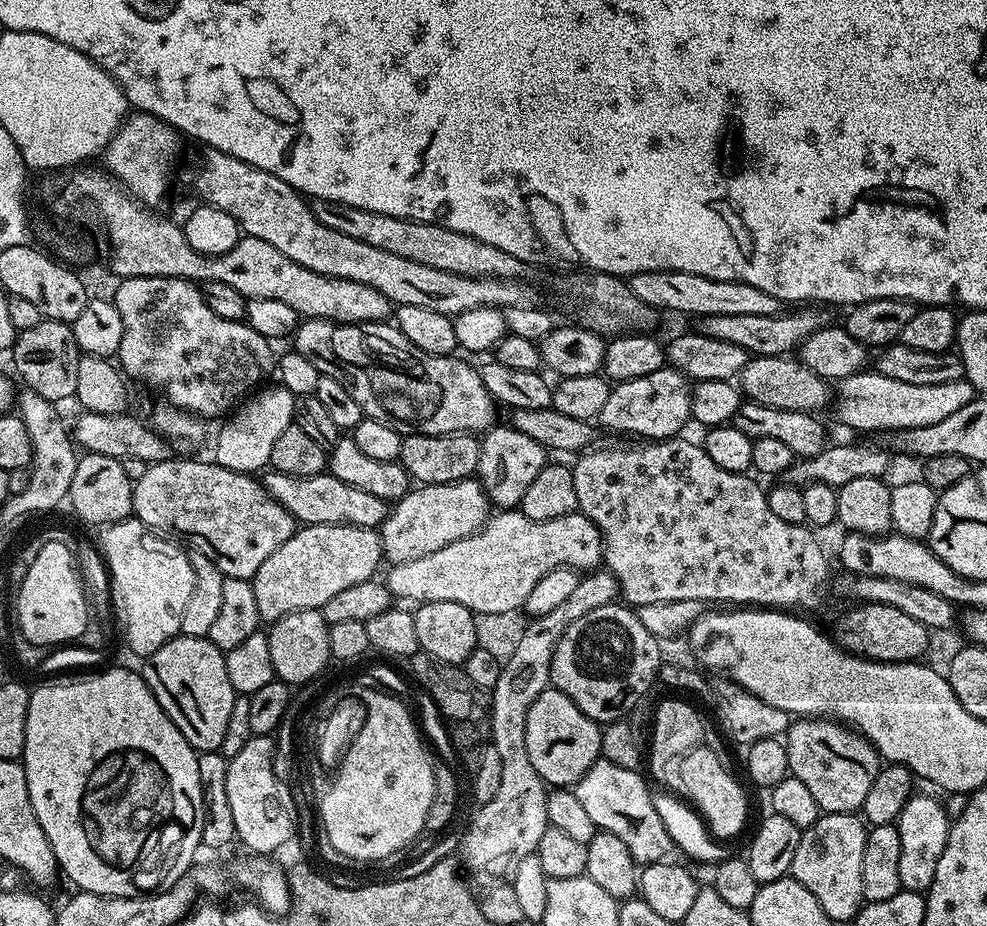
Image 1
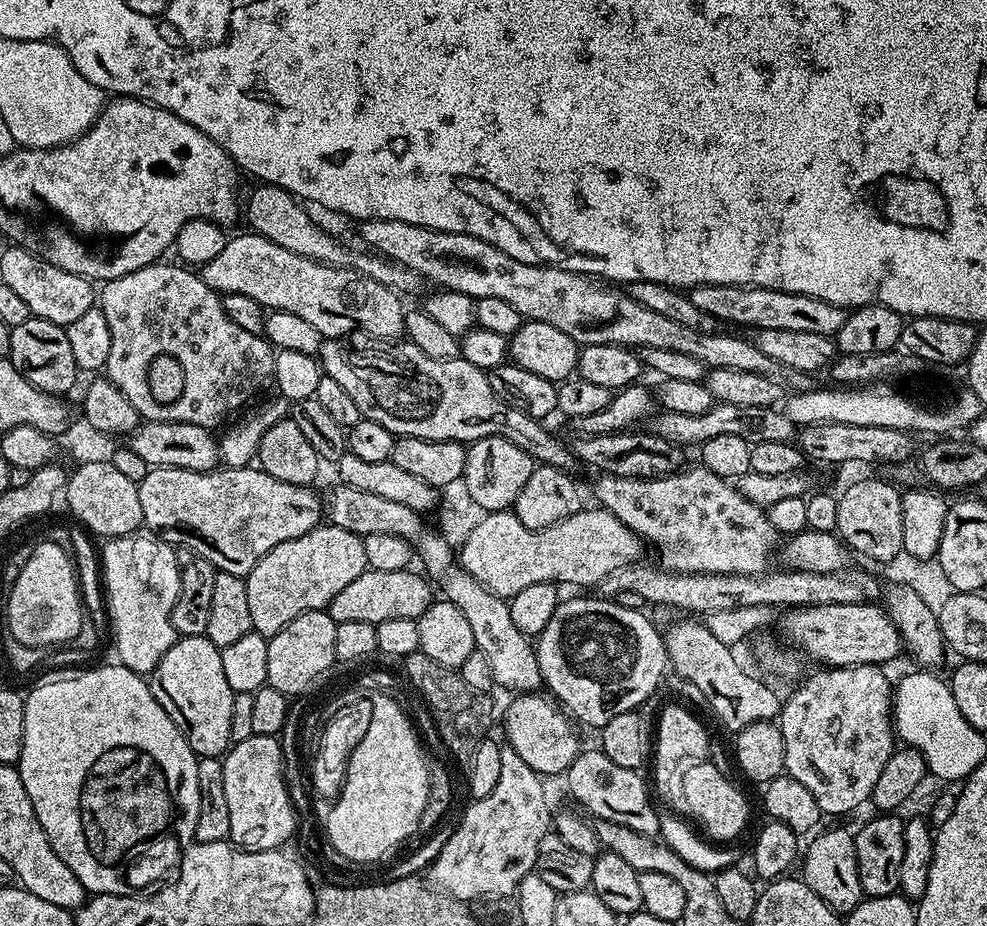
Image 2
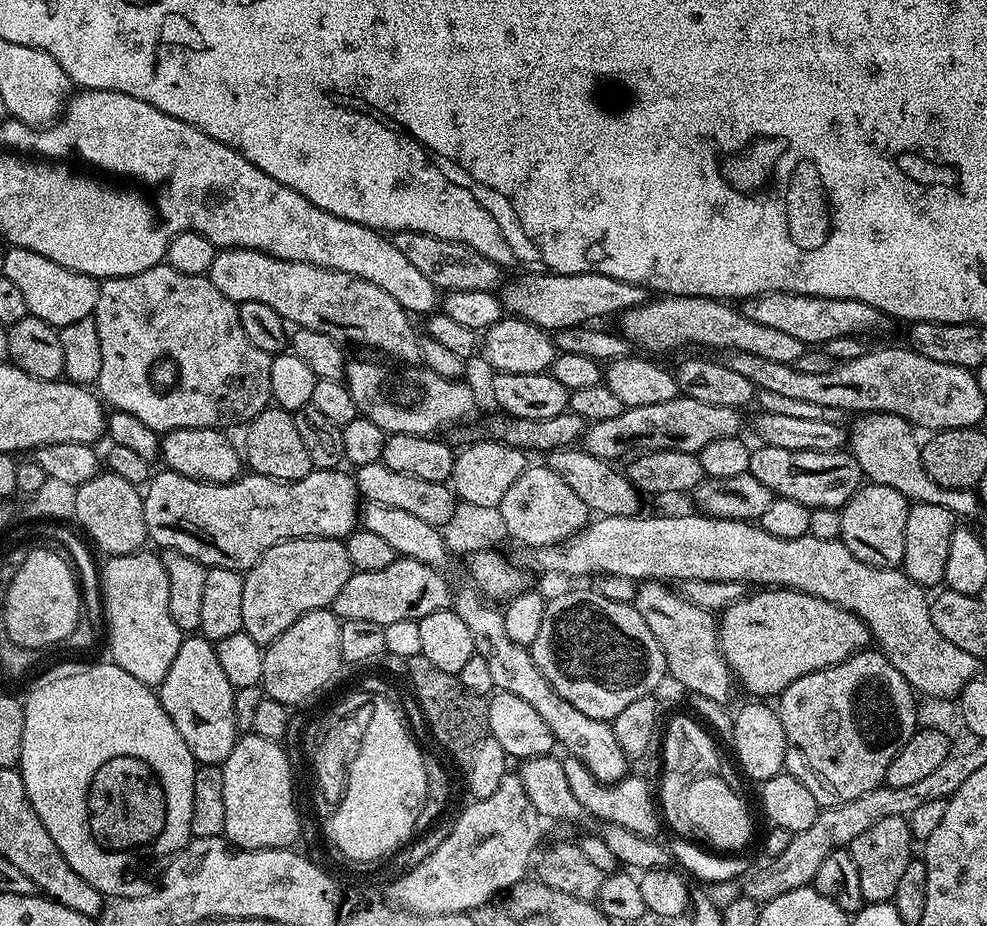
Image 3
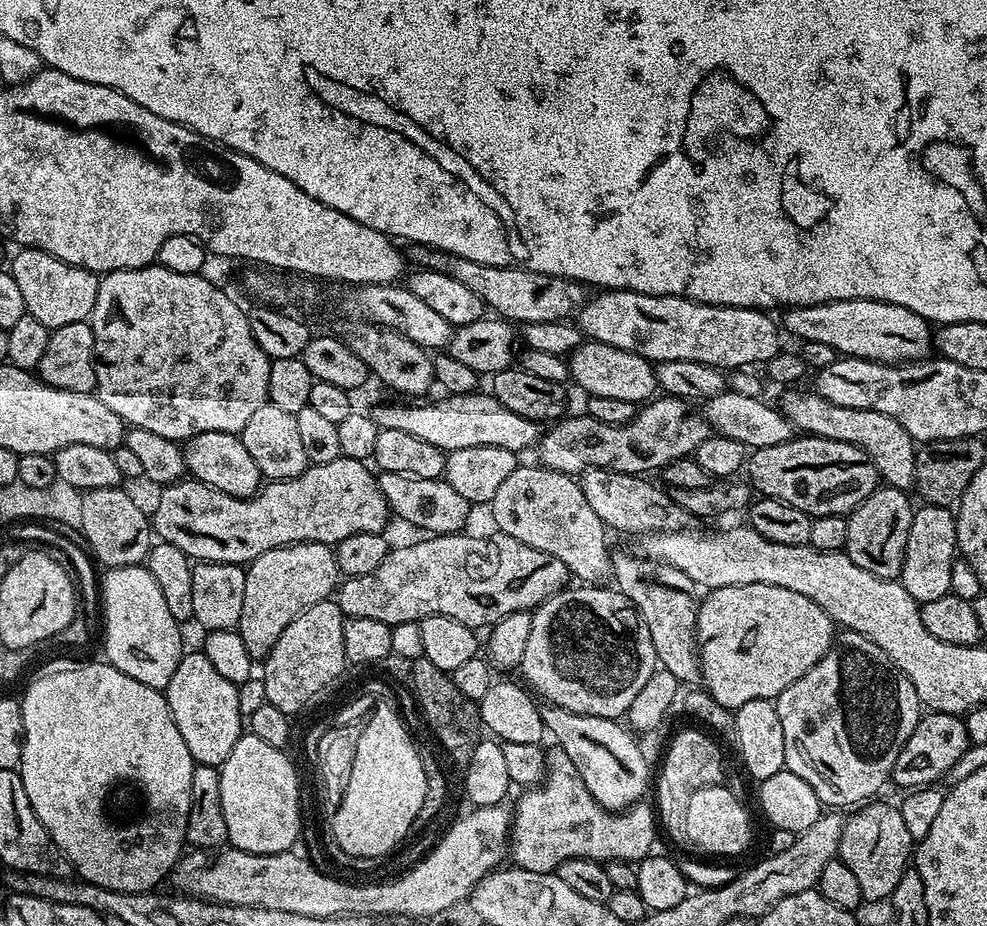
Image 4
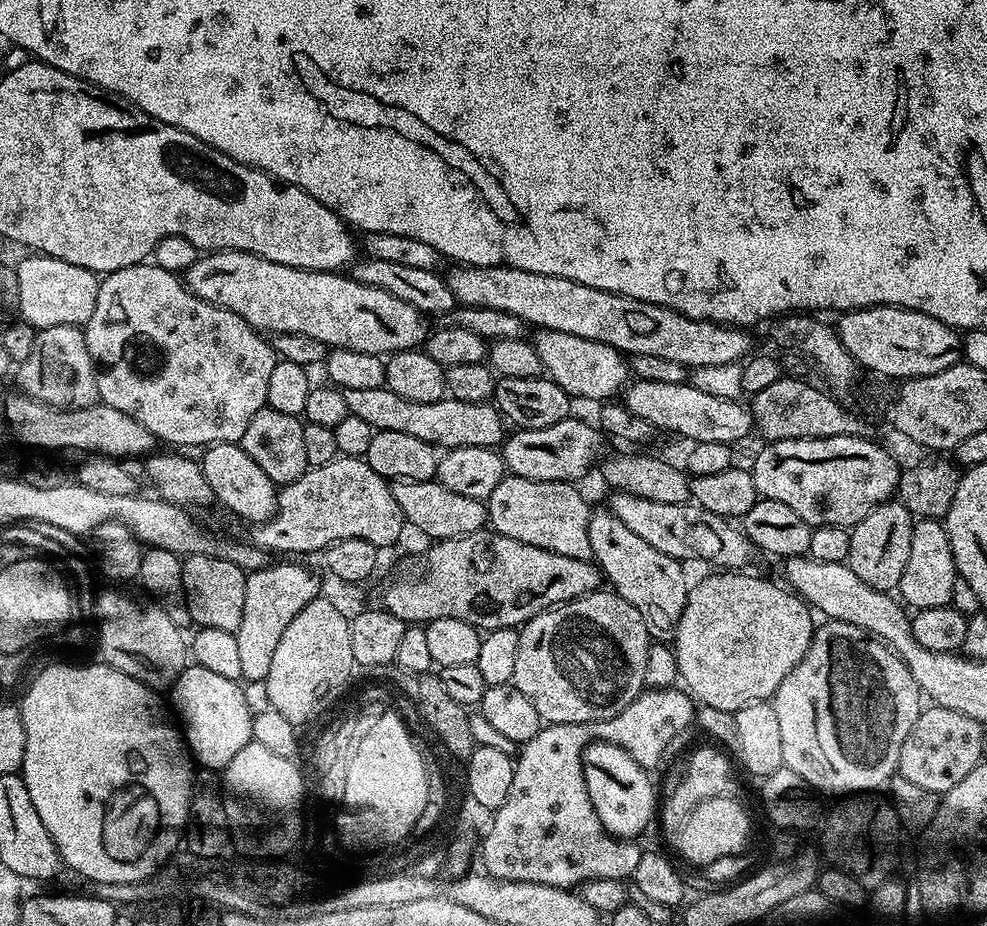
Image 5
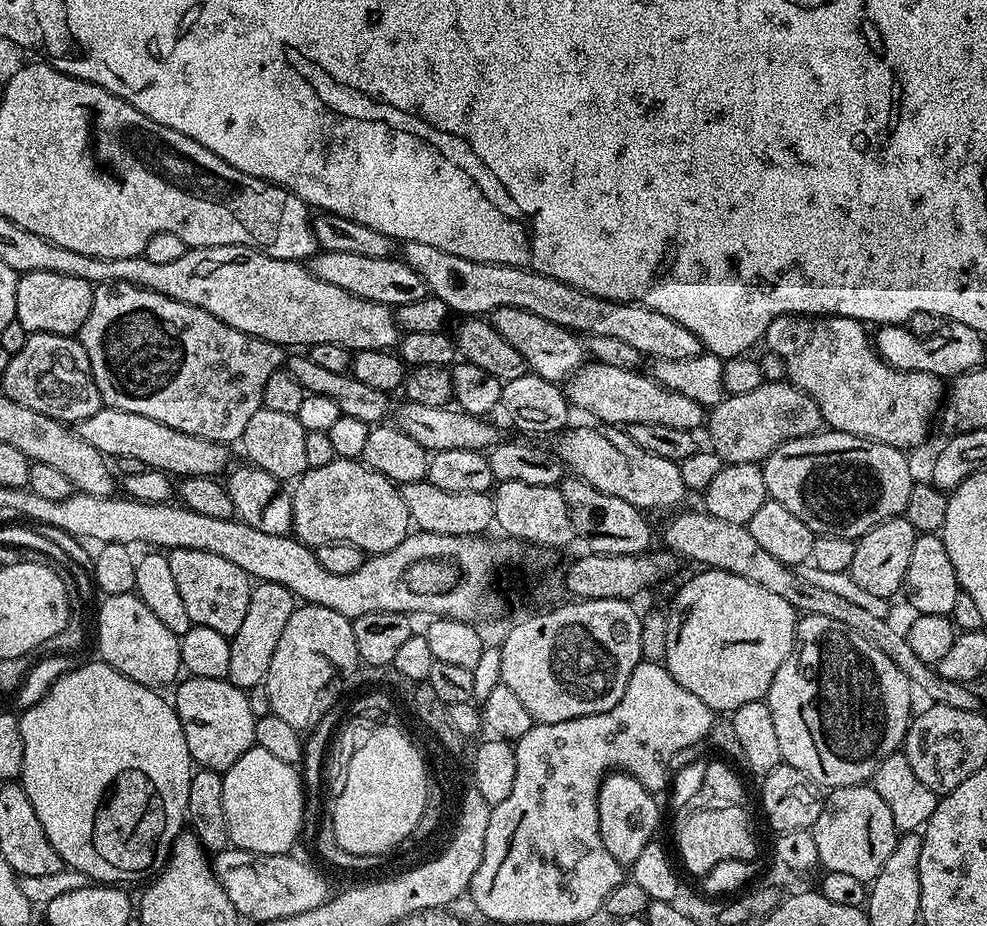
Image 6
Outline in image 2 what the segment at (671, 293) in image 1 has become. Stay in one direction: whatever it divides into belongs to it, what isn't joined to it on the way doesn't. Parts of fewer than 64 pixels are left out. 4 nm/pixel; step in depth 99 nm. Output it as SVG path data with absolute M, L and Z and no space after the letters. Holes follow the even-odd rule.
M700 284L696 288L687 289L687 293L690 302L694 302L702 314L710 314L724 326L738 324L742 330L802 330L809 334L835 337L846 315L845 309L839 304L831 304L813 296L769 288L751 288L745 284Z

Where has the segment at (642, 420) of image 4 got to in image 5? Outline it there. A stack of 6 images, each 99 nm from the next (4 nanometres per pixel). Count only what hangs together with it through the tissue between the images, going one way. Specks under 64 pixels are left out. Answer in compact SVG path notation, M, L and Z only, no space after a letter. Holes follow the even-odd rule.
M569 418L542 430L521 428L513 433L503 441L502 455L505 469L514 476L534 478L538 482L580 482L592 463L601 459L602 433L599 427L591 428L584 420Z

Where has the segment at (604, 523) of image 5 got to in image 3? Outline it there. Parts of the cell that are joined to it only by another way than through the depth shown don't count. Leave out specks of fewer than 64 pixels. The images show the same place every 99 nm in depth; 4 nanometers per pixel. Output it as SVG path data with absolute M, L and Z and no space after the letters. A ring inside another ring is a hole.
M644 582L636 589L634 607L646 618L650 634L658 638L662 654L666 658L667 675L685 688L685 693L700 694L722 705L732 696L734 677L731 668L724 663L720 652L718 620L712 612L687 599L679 591L671 592L664 582Z

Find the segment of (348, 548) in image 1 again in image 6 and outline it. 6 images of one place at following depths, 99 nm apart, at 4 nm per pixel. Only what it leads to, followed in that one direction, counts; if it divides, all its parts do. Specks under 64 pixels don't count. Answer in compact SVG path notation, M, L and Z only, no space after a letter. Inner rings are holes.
M257 583L250 594L250 606L246 606L246 619L238 634L230 639L230 670L226 679L236 688L245 690L264 683L270 670L270 658L274 658L274 649L278 647L278 638L282 638L282 630L286 630L286 622L290 622L290 614L298 606L292 591L286 586Z

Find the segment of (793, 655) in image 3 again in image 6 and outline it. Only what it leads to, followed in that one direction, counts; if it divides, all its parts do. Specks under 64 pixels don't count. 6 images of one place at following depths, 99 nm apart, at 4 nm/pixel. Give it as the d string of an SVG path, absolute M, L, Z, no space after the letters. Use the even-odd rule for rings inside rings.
M717 568L697 572L700 573L697 576L690 577L677 590L676 597L672 600L672 605L666 608L666 615L668 617L668 625L666 626L666 654L662 663L668 669L668 673L674 678L674 682L678 682L678 686L690 690L690 694L696 695L697 698L702 698L702 702L706 702L706 706L710 706L713 713L731 714L742 706L746 706L746 702L764 700L767 697L770 690L770 682L774 682L774 674L778 674L778 666L782 666L782 662L786 662L786 658L792 652L792 647L796 645L798 613L795 608L790 606L790 602L786 602L786 598L778 598L778 594L773 594L771 590L766 590L766 586L758 586L738 574L730 574Z

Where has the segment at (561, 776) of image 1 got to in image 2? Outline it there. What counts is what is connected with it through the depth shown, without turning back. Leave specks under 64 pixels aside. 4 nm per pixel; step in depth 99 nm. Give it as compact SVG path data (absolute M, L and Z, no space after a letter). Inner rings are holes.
M516 694L511 699L504 712L507 747L513 748L522 757L522 762L539 772L541 777L567 773L574 758L582 751L582 744L579 734L572 729L573 721L566 715L565 709L544 694Z

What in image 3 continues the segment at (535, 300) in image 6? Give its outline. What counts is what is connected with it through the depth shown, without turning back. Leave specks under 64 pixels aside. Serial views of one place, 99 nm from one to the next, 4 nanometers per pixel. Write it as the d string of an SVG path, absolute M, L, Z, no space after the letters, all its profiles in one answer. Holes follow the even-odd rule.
M664 294L659 298L649 299L647 304L619 313L619 320L618 328L625 339L637 349L648 354L672 352L675 348L686 347L687 344L697 344L700 348L717 348L721 354L749 352L758 354L761 358L770 358L774 362L795 364L796 359L806 350L806 345L798 342L798 338L793 338L783 330L774 330L771 326L762 326L758 322L753 322L751 318L746 318L746 314L740 312L739 307L723 300L712 300L709 296L669 296Z

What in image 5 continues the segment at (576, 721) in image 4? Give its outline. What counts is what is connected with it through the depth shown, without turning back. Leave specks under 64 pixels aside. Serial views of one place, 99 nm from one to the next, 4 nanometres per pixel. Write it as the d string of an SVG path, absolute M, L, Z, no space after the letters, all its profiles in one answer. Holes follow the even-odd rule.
M593 742L584 750L584 777L590 802L598 814L598 822L618 840L635 841L658 816L656 788L652 785L649 769L643 768L626 750L613 744Z

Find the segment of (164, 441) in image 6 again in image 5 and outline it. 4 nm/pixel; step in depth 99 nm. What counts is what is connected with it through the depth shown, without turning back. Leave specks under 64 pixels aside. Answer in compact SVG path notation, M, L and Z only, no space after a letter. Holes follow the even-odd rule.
M15 394L4 404L4 416L12 427L12 432L24 444L36 448L32 450L48 450L44 448L69 448L79 454L95 454L97 456L147 457L157 447L156 437L142 426L130 414L122 414L122 410L114 410L114 406L106 403L86 406L78 410L52 408L49 404L38 402L32 396Z

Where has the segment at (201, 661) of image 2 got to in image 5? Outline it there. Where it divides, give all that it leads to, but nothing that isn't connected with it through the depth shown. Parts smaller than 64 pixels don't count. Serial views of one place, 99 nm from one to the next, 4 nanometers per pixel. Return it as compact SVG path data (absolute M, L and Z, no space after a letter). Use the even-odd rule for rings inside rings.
M195 662L185 667L184 673L179 676L175 684L171 685L172 700L176 703L176 712L184 719L182 724L182 736L186 741L187 751L191 759L200 763L199 767L204 770L223 770L242 750L242 746L252 743L252 711L246 706L244 689L237 681L230 678L221 678L219 674L213 674L206 670L206 666Z

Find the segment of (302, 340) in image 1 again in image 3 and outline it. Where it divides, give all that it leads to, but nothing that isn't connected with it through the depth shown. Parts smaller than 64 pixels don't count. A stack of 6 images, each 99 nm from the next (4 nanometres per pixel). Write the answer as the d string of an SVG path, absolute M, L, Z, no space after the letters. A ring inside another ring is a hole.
M349 359L344 366L344 380L354 398L357 413L370 418L370 422L374 422L374 426L378 426L385 434L401 432L430 436L439 433L439 428L448 428L451 424L466 419L476 408L476 396L472 393L471 386L464 384L463 379L447 380L442 378L442 374L434 374L434 370L423 366L396 366L391 372L386 365L375 364L372 360ZM573 446L571 448L555 448L553 452L547 453L546 467L554 470L582 502L586 502L589 513L600 516L635 516L641 511L640 499L642 493L639 488L635 488L632 481L628 479L619 467L613 466L609 461L602 458L594 458L583 447Z

